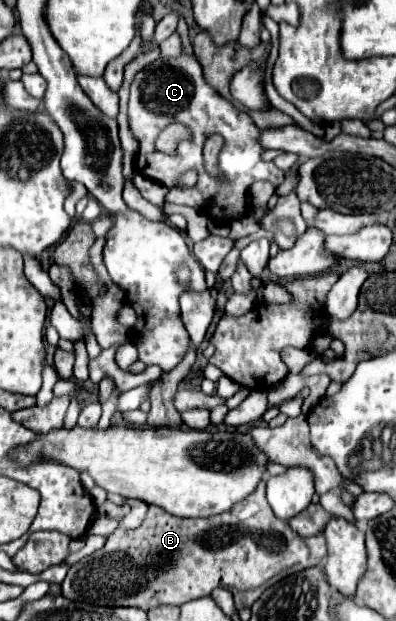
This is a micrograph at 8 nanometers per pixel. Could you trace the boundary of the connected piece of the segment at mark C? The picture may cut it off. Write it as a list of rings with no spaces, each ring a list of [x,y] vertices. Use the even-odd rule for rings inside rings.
[[[182,52],[178,58],[158,58],[134,76],[128,102],[128,124],[140,144],[136,170],[146,178],[168,186],[170,192],[166,194],[166,202],[194,206],[218,222],[230,224],[232,220],[246,216],[248,190],[254,182],[266,180],[274,186],[284,182],[284,172],[278,170],[274,162],[262,160],[264,146],[256,142],[258,126],[252,122],[252,118],[246,112],[234,108],[228,100],[220,98],[220,94],[216,94],[216,90],[204,82],[198,60],[186,52]],[[172,122],[186,122],[194,134],[192,142],[182,142],[178,146],[176,156],[158,152],[154,146],[158,134]],[[210,134],[220,134],[226,140],[224,150],[220,152],[220,168],[224,172],[224,180],[210,178],[204,170],[203,147]],[[186,170],[196,170],[198,174],[198,180],[192,188],[180,186],[180,176]]]

